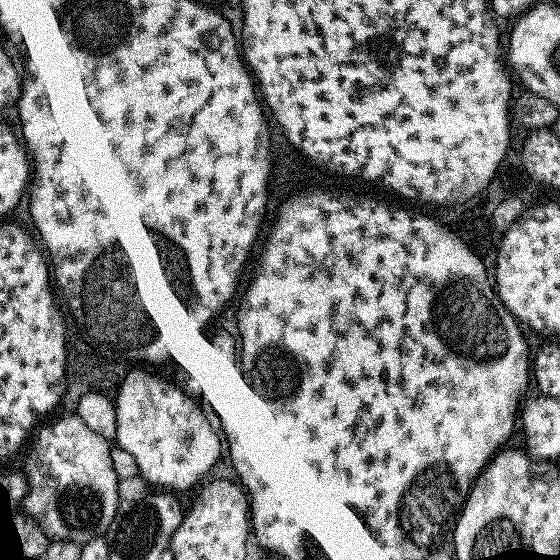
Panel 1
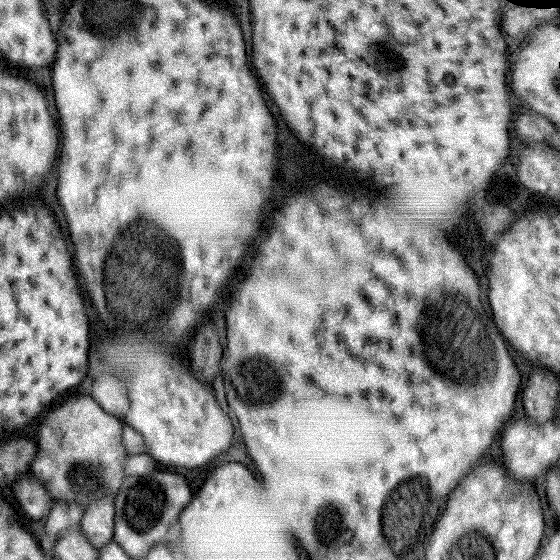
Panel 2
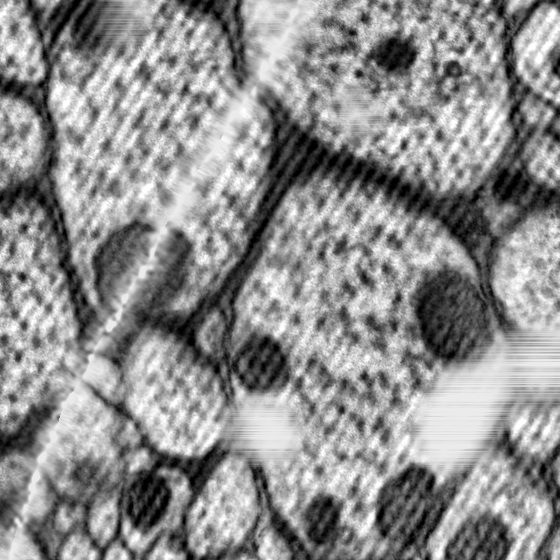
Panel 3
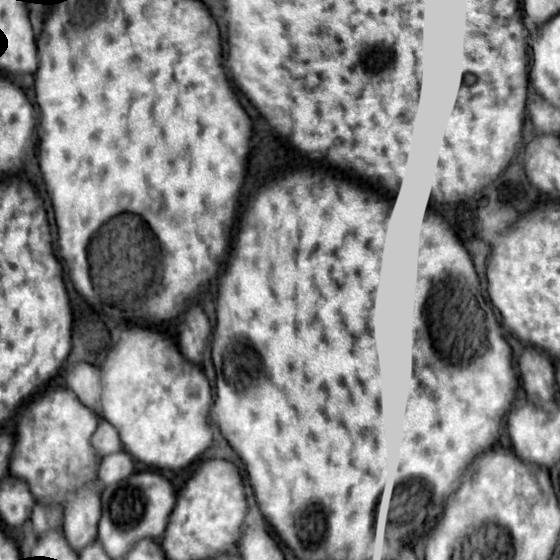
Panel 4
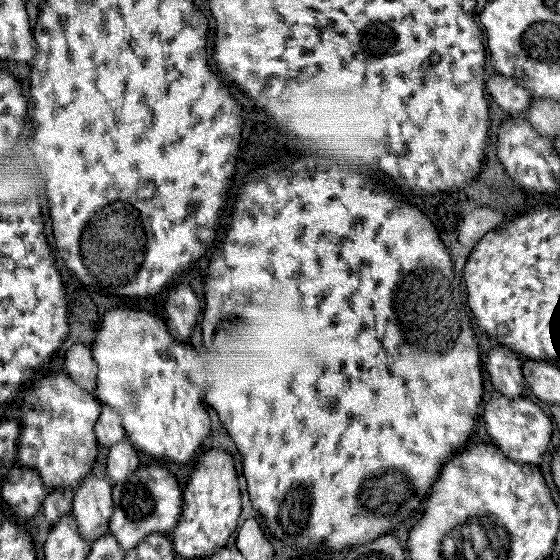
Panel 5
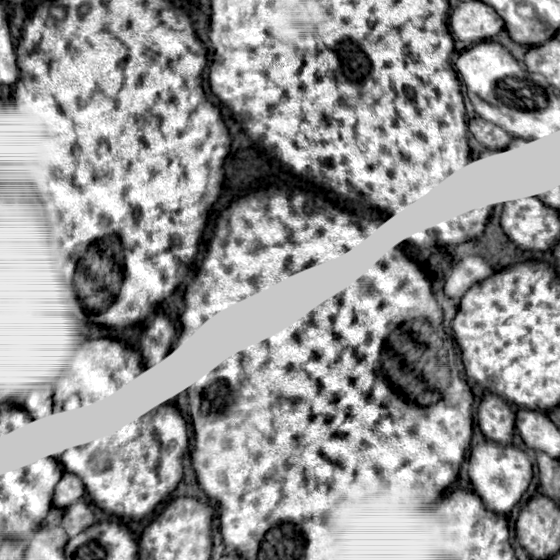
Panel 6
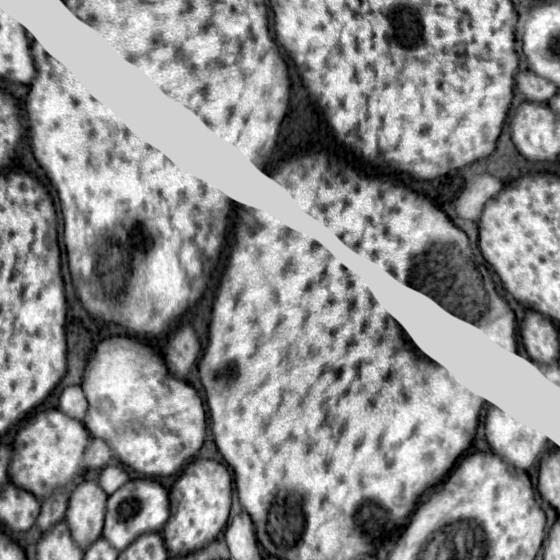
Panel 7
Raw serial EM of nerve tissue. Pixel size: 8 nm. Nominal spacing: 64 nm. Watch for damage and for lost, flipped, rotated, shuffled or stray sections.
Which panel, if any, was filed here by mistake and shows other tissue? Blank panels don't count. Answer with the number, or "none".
none

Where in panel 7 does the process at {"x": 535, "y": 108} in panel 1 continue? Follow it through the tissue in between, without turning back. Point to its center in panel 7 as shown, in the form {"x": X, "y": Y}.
{"x": 536, "y": 88}

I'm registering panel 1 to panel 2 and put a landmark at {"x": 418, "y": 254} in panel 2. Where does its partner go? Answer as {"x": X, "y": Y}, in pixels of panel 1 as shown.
{"x": 418, "y": 237}

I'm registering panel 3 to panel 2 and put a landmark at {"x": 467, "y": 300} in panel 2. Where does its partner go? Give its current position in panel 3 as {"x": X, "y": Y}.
{"x": 469, "y": 287}

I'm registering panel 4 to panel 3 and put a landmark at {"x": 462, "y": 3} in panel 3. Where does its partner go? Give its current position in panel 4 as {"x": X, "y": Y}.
{"x": 483, "y": 14}

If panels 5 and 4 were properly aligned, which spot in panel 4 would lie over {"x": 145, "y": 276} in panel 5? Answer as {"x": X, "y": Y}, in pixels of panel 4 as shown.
{"x": 155, "y": 291}

